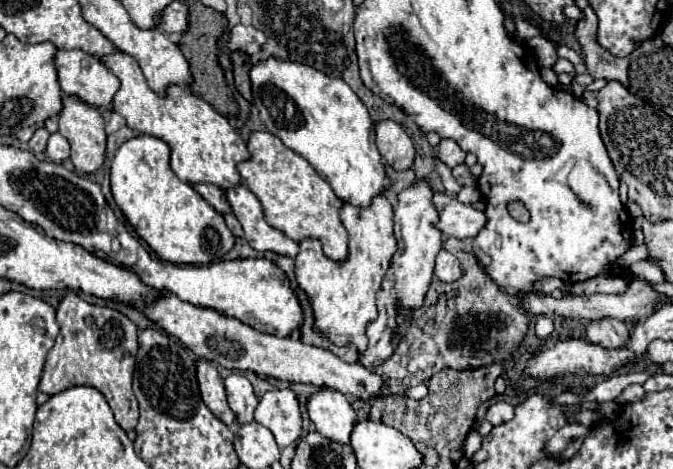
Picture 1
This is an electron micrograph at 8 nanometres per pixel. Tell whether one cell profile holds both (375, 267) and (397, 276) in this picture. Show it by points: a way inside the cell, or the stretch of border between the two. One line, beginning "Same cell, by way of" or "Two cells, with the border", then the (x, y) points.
Two cells, with the border (366, 350), (368, 348), (366, 329), (371, 322), (377, 319), (377, 296), (391, 267), (391, 260), (399, 249), (394, 233), (394, 209)

